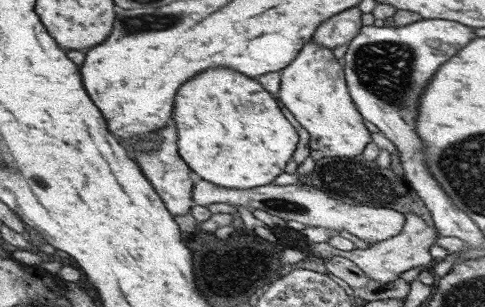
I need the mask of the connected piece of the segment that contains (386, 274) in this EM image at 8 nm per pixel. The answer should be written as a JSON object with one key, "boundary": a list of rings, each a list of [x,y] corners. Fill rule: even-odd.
{"boundary":[[[404,214],[404,226],[399,235],[384,239],[384,242],[378,244],[370,244],[365,249],[355,248],[350,251],[342,251],[335,249],[328,243],[308,243],[303,249],[303,253],[311,253],[315,257],[324,260],[332,256],[345,257],[352,261],[366,277],[372,281],[378,281],[380,285],[388,285],[390,281],[400,278],[400,274],[408,271],[416,266],[429,267],[432,263],[432,256],[429,253],[429,247],[435,244],[437,239],[437,231],[434,227],[425,225],[421,218],[413,214]]]}

